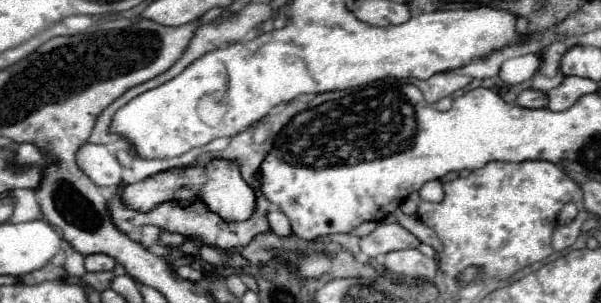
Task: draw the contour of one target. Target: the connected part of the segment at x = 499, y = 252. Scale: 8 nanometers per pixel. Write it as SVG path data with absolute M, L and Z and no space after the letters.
M491 161L485 167L471 171L467 177L447 181L443 185L445 199L441 203L419 201L417 215L431 227L443 243L443 253L439 259L439 269L457 279L467 267L477 267L481 279L501 279L507 281L511 275L527 265L539 263L553 253L551 233L557 225L557 213L565 203L583 201L583 191L573 183L557 163L547 161L521 161L521 163L499 163Z

